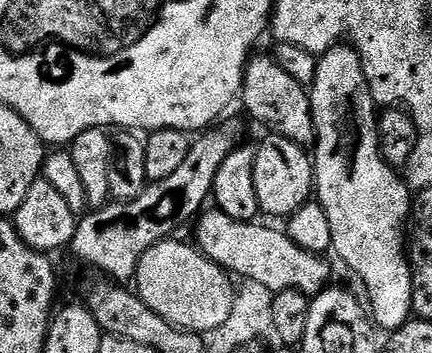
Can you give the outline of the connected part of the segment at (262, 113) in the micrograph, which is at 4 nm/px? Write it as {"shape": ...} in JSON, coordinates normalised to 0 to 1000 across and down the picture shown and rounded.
{"shape":[[[625,153],[600,156],[572,170],[563,201],[558,295],[600,348],[611,348],[630,382],[648,382],[688,414],[720,422],[729,414],[729,357],[720,329],[720,272],[713,249],[699,246]]]}

